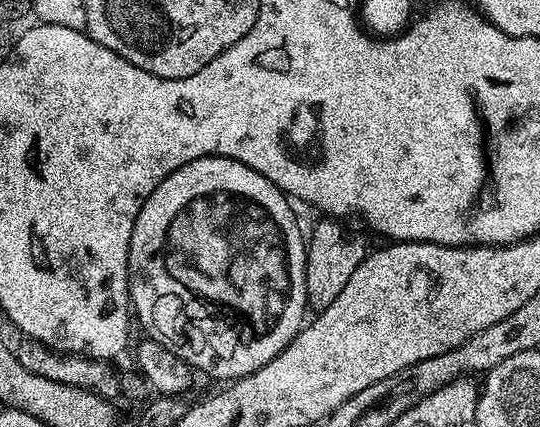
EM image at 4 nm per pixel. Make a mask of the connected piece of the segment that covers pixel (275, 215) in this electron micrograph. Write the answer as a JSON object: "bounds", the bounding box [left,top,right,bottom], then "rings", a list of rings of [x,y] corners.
{"bounds":[129,156,307,382],"rings":[[[204,156],[195,162],[187,162],[179,170],[175,170],[145,199],[139,210],[139,218],[135,218],[135,230],[131,230],[131,246],[129,247],[129,303],[132,315],[145,327],[144,335],[150,340],[159,342],[187,362],[190,368],[198,373],[206,372],[213,380],[232,382],[267,366],[271,358],[277,355],[297,337],[306,323],[307,301],[305,298],[305,249],[306,237],[301,236],[301,228],[297,225],[297,216],[293,213],[290,197],[281,192],[263,174],[251,170],[251,166],[243,166],[243,162],[235,162],[226,156]]]}

